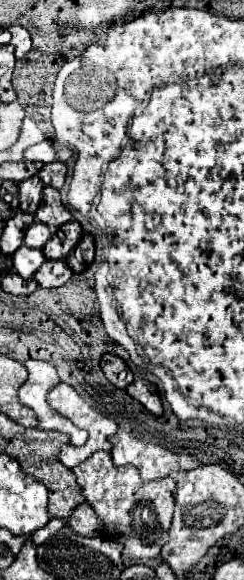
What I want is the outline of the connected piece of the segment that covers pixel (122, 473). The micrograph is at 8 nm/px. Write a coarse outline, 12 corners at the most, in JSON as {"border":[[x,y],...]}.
{"border":[[106,451],[72,471],[124,557],[158,559],[174,481],[146,483]]}

